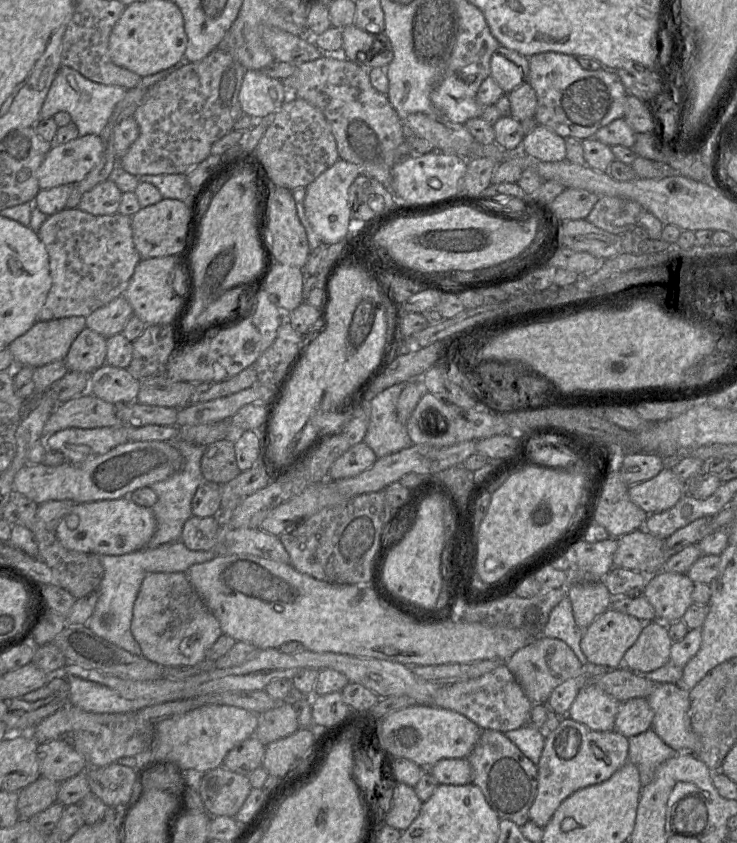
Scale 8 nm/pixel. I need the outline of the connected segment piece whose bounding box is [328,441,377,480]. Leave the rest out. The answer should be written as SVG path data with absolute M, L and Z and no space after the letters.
M357 443L334 461L328 472L328 480L354 477L372 466L376 460L377 456L366 443Z

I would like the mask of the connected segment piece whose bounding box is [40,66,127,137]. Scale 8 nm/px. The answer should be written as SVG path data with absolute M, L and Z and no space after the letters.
M61 66L48 90L40 110L40 119L53 118L61 111L67 112L71 121L77 126L79 136L100 135L108 123L116 104L121 101L126 89L120 86L93 82L76 70Z

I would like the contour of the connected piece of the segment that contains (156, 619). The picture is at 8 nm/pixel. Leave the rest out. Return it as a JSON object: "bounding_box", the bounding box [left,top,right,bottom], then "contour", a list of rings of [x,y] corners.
{"bounding_box":[131,572,222,667],"contour":[[[183,572],[177,573],[149,573],[145,576],[142,585],[139,589],[137,598],[133,607],[133,616],[131,622],[131,633],[139,644],[142,652],[142,657],[156,663],[162,667],[193,667],[198,663],[205,660],[207,650],[216,642],[216,640],[222,635],[220,624],[213,613],[205,605],[199,594],[193,588],[189,582],[187,576]]]}

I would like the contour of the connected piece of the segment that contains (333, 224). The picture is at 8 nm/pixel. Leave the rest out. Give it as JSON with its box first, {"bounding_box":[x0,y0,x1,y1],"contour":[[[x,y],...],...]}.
{"bounding_box":[304,159,360,245],"contour":[[[338,159],[306,186],[304,209],[308,221],[321,241],[330,245],[346,238],[351,209],[349,206],[349,187],[360,175],[360,168],[351,162]]]}

